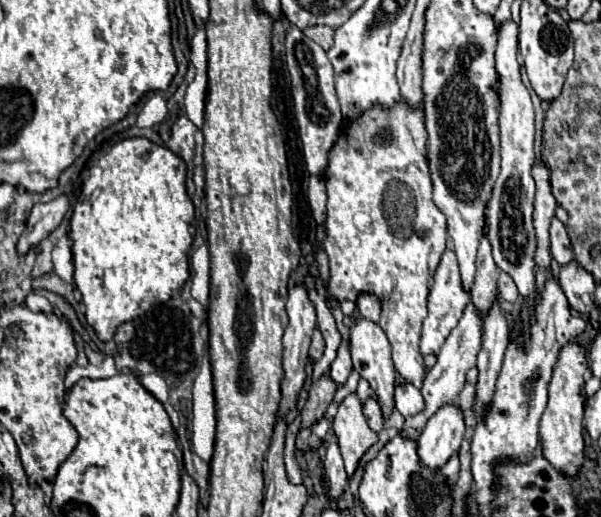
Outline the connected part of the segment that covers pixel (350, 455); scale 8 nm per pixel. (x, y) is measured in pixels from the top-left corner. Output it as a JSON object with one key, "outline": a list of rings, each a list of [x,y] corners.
{"outline":[[[356,392],[344,398],[334,418],[334,432],[340,444],[342,458],[346,462],[346,472],[352,476],[362,454],[378,440],[378,436],[370,430],[366,416],[362,412],[362,402]]]}

